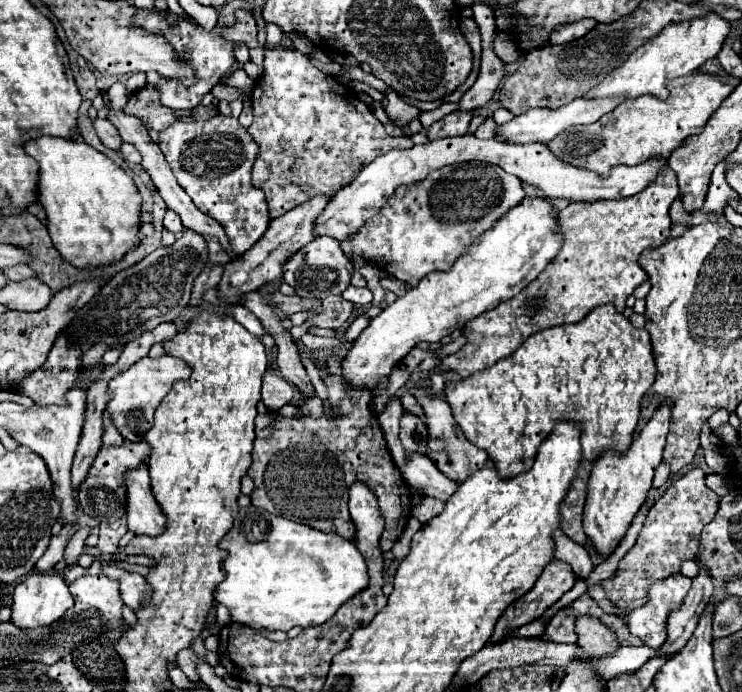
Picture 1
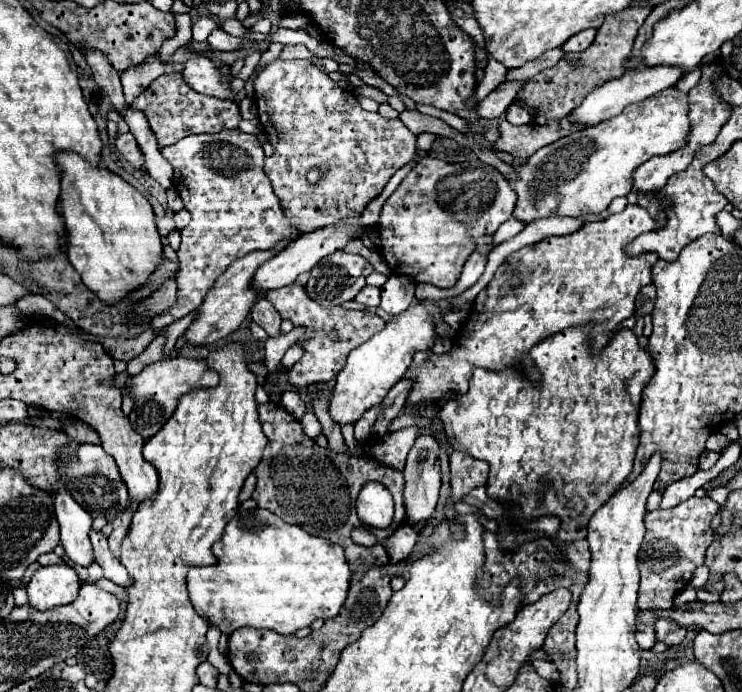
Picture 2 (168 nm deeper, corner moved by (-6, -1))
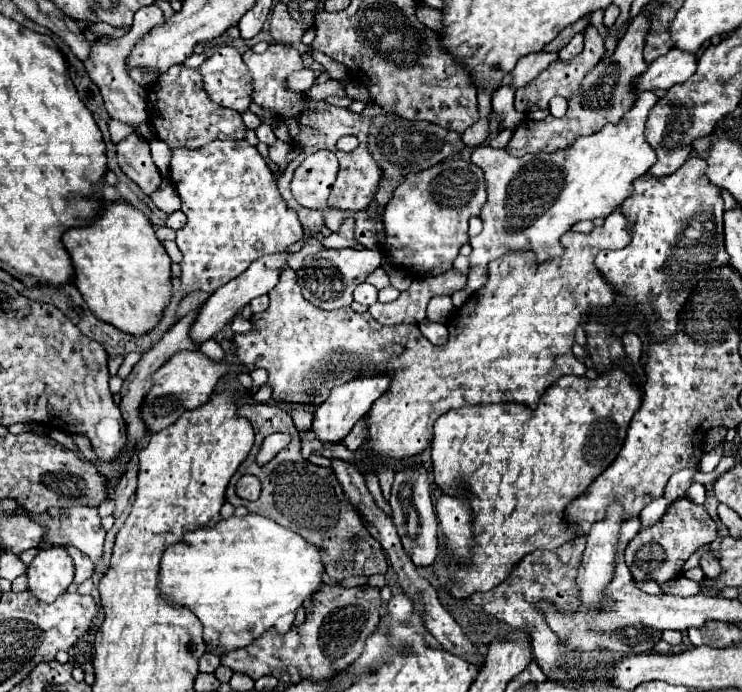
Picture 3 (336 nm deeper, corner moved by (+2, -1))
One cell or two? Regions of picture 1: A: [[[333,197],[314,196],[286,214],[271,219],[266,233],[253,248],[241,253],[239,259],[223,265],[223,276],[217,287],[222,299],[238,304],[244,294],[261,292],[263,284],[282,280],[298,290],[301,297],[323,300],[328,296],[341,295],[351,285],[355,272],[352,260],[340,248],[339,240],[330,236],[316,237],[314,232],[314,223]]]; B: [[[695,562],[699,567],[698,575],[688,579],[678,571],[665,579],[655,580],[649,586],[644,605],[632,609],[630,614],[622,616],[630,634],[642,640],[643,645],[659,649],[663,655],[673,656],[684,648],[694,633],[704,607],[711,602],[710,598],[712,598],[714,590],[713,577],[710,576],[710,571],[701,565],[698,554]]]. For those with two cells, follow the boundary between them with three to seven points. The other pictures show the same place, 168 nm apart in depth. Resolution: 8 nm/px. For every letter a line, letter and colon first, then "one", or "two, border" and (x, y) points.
A: two, border (315, 237), (297, 251), (294, 251), (281, 264), (281, 280)
B: two, border (691, 579), (681, 605), (667, 617), (667, 635), (664, 643), (658, 648)

